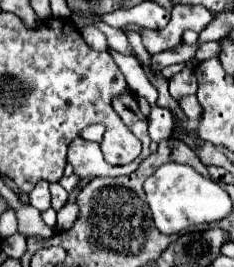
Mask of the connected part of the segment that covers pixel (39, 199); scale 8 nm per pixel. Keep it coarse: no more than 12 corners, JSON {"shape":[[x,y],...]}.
{"shape":[[39,180],[29,204],[39,212],[51,208],[49,182]]}

